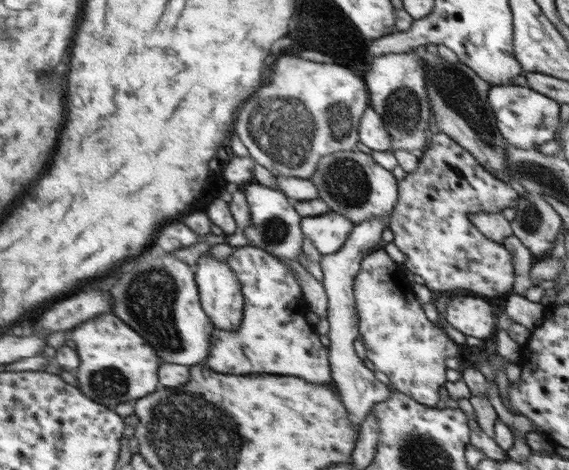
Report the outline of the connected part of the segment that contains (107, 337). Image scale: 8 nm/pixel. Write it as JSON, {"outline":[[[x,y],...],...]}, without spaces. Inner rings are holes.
{"outline":[[[102,314],[80,324],[74,334],[80,364],[74,370],[78,387],[88,398],[95,399],[101,405],[115,408],[122,402],[134,399],[142,400],[160,387],[158,368],[160,358],[154,348],[128,324],[112,314]]]}

